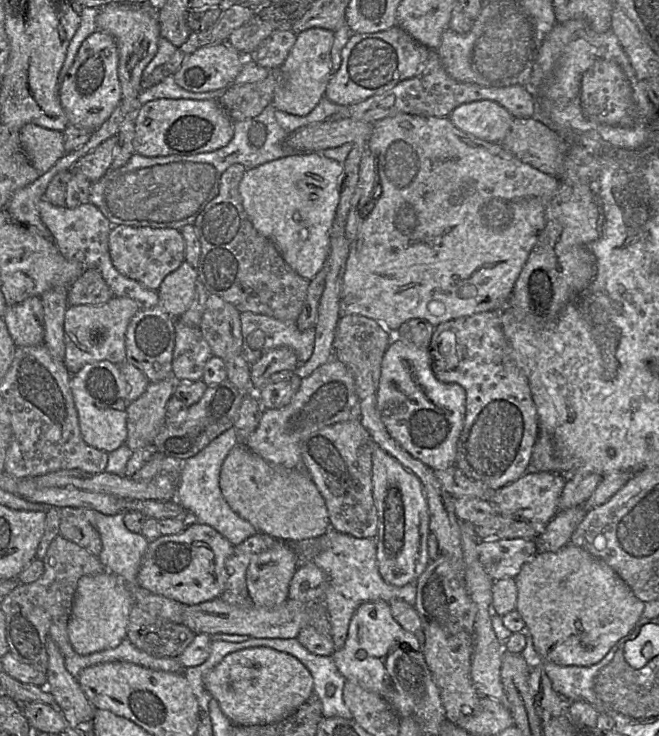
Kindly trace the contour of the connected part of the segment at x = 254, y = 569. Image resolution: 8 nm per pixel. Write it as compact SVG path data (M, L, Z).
M281 541L275 542L273 547L253 556L246 572L246 585L254 605L274 609L287 600L291 579L299 565L296 552Z

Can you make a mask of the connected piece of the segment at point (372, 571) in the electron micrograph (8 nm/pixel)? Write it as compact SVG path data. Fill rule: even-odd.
M330 526L325 534L314 539L318 539L319 553L313 559L313 563L328 578L324 602L329 614L331 638L335 645L335 651L345 645L350 621L357 608L363 603L377 600L390 603L393 600L400 599L415 606L415 582L396 587L386 583L381 577L377 563L376 538L357 538L341 533Z

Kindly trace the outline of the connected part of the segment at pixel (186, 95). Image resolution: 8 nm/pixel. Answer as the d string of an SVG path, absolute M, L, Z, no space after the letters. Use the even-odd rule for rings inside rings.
M173 76L166 77L159 84L141 90L138 101L140 106L157 99L218 100L227 88L210 92L195 93L181 88Z

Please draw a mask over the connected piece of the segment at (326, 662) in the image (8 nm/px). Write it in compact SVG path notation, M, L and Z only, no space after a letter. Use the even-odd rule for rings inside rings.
M249 638L246 642L248 648L266 647L290 654L301 661L313 677L313 691L321 701L323 718L353 717L343 700L346 679L332 656L312 654L297 638Z

